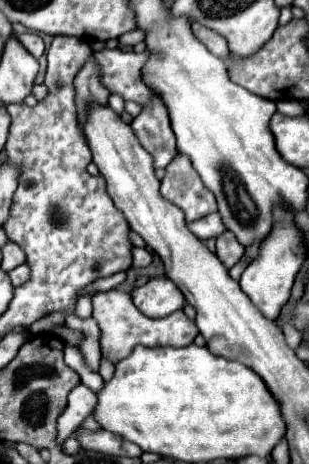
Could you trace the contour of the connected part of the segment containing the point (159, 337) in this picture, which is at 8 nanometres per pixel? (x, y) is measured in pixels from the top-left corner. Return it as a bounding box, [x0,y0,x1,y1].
[92,289,198,365]

